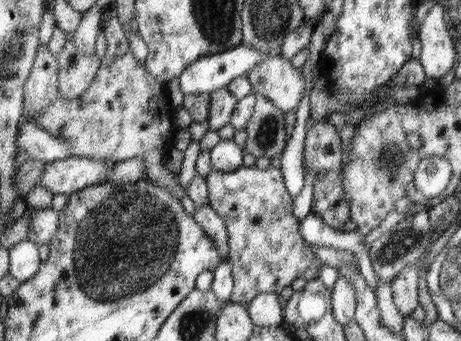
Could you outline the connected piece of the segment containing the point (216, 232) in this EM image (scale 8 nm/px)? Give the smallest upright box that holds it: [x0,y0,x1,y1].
[193,204,229,261]

